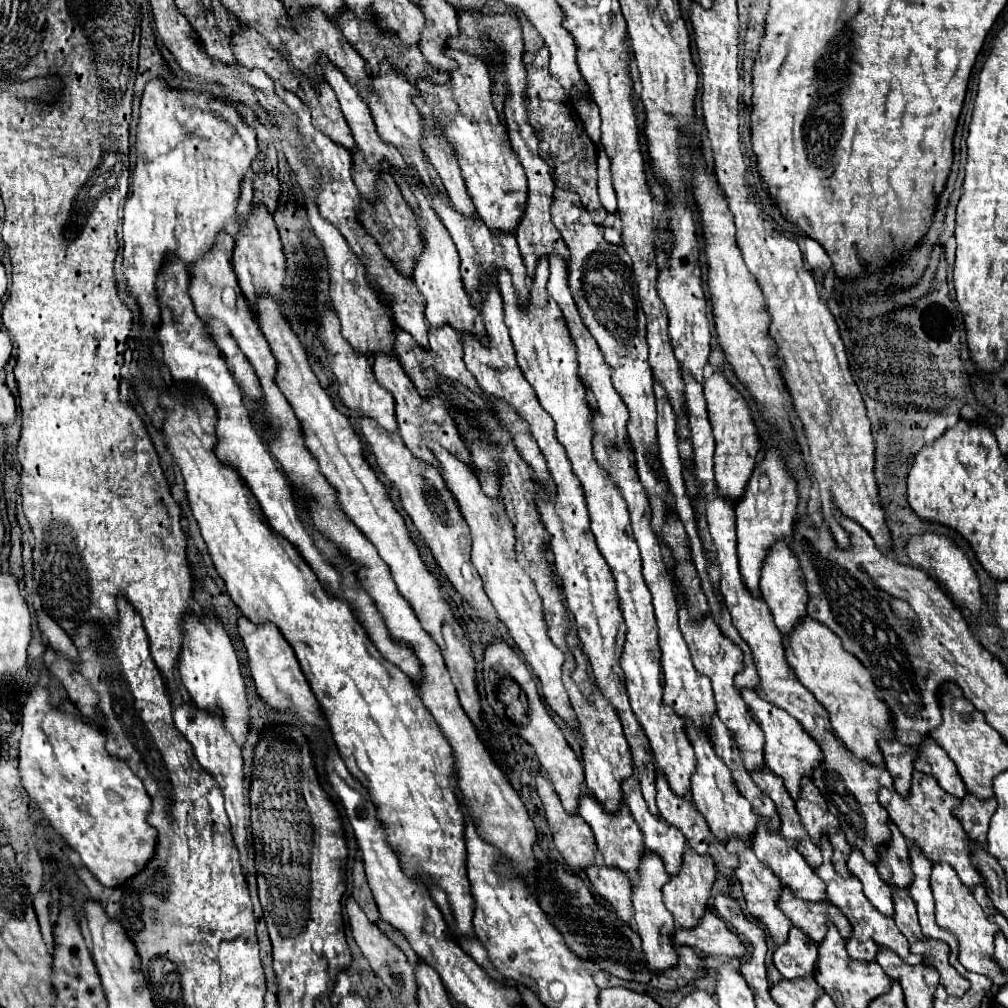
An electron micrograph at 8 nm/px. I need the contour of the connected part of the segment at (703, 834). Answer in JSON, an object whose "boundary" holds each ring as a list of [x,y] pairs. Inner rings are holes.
{"boundary":[[[657,770],[657,808],[659,808],[659,814],[661,814],[669,824],[673,824],[675,828],[679,828],[679,830],[685,834],[685,838],[687,838],[687,842],[689,842],[689,846],[691,846],[693,850],[697,850],[699,854],[709,854],[709,856],[713,856],[717,868],[719,868],[725,876],[731,876],[733,868],[737,868],[737,864],[739,864],[737,854],[729,854],[729,852],[725,850],[725,846],[723,846],[723,844],[713,836],[713,832],[709,830],[709,824],[707,824],[707,820],[701,816],[701,812],[691,804],[689,798],[679,796],[679,794],[675,794],[675,792],[669,788],[667,778],[665,778],[665,774],[663,774],[661,770]]]}

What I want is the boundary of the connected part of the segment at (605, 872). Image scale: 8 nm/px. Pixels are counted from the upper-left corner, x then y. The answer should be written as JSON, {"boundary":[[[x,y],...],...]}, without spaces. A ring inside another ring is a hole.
{"boundary":[[[597,858],[595,864],[587,866],[585,874],[593,882],[595,892],[611,902],[611,906],[617,910],[621,920],[629,922],[633,914],[629,900],[629,878],[621,870],[603,864],[601,858]]]}

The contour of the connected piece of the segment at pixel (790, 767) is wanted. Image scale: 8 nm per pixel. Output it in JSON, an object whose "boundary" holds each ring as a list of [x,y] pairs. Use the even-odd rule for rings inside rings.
{"boundary":[[[741,688],[741,696],[743,696],[745,704],[749,706],[755,722],[759,724],[759,728],[765,734],[765,764],[767,764],[767,768],[771,768],[775,774],[779,774],[785,780],[787,792],[793,798],[797,798],[801,778],[811,776],[811,770],[821,760],[821,748],[815,744],[815,740],[805,732],[805,728],[801,728],[801,724],[791,714],[787,714],[783,708],[777,708],[775,704],[761,698],[757,694],[757,690]]]}

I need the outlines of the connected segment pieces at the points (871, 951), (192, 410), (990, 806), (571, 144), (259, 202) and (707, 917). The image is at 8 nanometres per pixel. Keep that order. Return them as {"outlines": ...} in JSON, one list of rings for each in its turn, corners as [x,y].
{"outlines":[[[[823,834],[821,836],[821,842],[819,842],[819,848],[823,852],[823,864],[819,864],[815,868],[817,876],[827,884],[827,898],[831,904],[835,904],[845,916],[847,920],[851,922],[851,928],[853,928],[853,934],[851,938],[847,940],[845,948],[847,948],[847,954],[855,960],[875,960],[875,954],[879,950],[879,946],[885,946],[889,950],[893,950],[901,960],[905,960],[907,964],[919,964],[923,962],[923,956],[915,956],[909,952],[909,944],[905,940],[905,936],[899,932],[899,928],[895,926],[893,918],[889,916],[883,916],[869,900],[867,896],[863,894],[863,888],[861,888],[861,882],[855,878],[855,876],[849,876],[849,878],[843,878],[839,872],[835,872],[833,864],[831,864],[831,844],[829,844],[829,838]]],[[[181,384],[175,386],[175,394],[159,396],[159,402],[163,408],[167,408],[167,420],[163,424],[167,448],[181,468],[191,512],[199,522],[201,536],[219,576],[225,580],[231,600],[253,624],[271,622],[281,630],[285,640],[295,650],[301,670],[321,704],[323,716],[329,722],[329,730],[347,768],[371,792],[371,800],[377,804],[379,820],[387,828],[387,840],[399,852],[405,874],[429,874],[447,892],[447,900],[455,916],[455,934],[473,934],[473,896],[465,868],[463,814],[455,796],[457,784],[453,780],[453,754],[449,752],[449,742],[445,736],[441,736],[437,722],[433,716],[429,716],[429,710],[423,708],[413,680],[405,676],[401,668],[381,656],[381,652],[369,640],[365,628],[357,622],[349,602],[333,598],[329,592],[325,592],[323,584],[311,566],[301,558],[301,554],[297,554],[295,546],[273,532],[259,508],[259,502],[237,476],[237,472],[217,460],[213,454],[213,404],[209,404],[209,400],[205,400],[201,394],[185,400],[185,396],[181,396]]],[[[965,794],[961,798],[961,804],[953,812],[961,820],[965,832],[979,846],[985,846],[985,832],[989,830],[989,816],[993,816],[995,808],[997,808],[997,802],[993,798],[979,800],[973,794]]],[[[543,46],[537,52],[525,52],[523,56],[529,80],[527,80],[527,98],[529,98],[529,122],[539,136],[539,154],[549,164],[553,182],[565,186],[579,194],[583,206],[593,216],[595,224],[603,224],[607,210],[603,208],[597,194],[597,150],[591,138],[587,136],[581,118],[577,118],[573,104],[565,88],[549,72],[549,50]]],[[[257,174],[255,182],[253,182],[253,190],[255,190],[255,198],[253,204],[255,208],[265,208],[269,210],[269,214],[275,212],[277,208],[277,200],[279,200],[279,180],[271,174]]],[[[705,910],[701,916],[699,924],[685,930],[685,928],[675,928],[671,934],[671,940],[675,944],[685,944],[691,948],[697,948],[699,952],[707,956],[729,956],[729,958],[739,958],[745,952],[745,946],[741,940],[729,932],[729,928],[723,924],[721,918],[717,918],[713,912]]]]}

